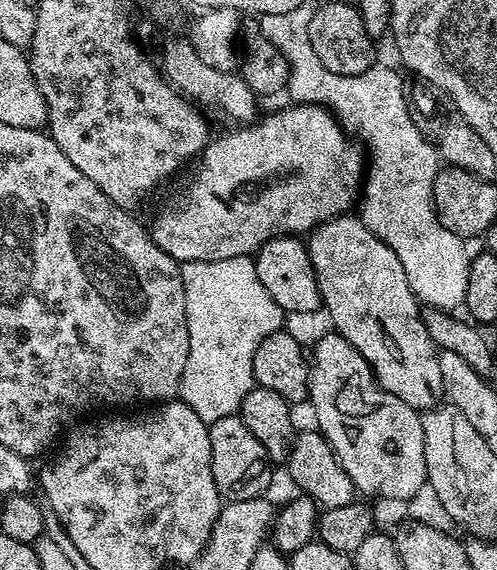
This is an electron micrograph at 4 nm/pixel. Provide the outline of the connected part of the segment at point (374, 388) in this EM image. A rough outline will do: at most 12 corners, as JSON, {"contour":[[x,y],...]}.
{"contour":[[328,332],[308,405],[358,495],[427,486],[421,414]]}

